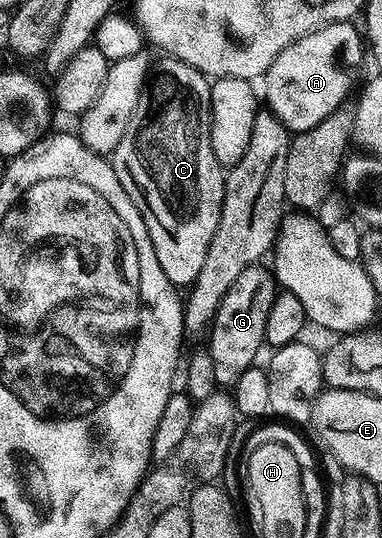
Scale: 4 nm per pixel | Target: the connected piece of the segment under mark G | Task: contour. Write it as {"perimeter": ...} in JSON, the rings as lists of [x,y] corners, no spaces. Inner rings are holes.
{"perimeter":[[[262,263],[250,264],[241,270],[237,282],[229,286],[225,298],[214,320],[209,325],[211,332],[211,357],[215,363],[215,383],[219,386],[234,385],[256,363],[255,355],[265,344],[265,326],[269,322],[269,310],[277,295],[277,281],[270,267],[262,268]]]}

